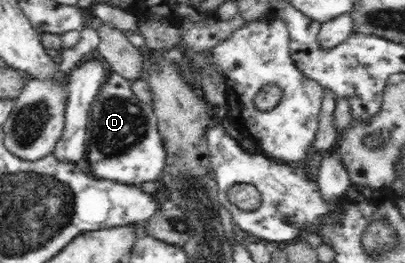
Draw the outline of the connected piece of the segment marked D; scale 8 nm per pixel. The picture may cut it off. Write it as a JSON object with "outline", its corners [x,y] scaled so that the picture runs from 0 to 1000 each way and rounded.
{"outline":[[[272,266],[257,319],[249,319],[242,365],[222,407],[222,502],[227,525],[217,548],[220,620],[242,681],[296,692],[311,703],[348,707],[360,684],[395,677],[407,631],[405,536],[390,494],[388,441],[373,392],[348,384],[323,338],[323,312]]]}

